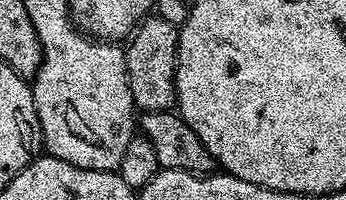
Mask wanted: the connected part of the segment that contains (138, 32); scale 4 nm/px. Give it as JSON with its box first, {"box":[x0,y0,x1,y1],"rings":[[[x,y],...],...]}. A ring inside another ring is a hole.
{"box":[124,16,178,112],"rings":[[[160,16],[141,19],[124,47],[127,76],[131,84],[134,107],[141,112],[172,111],[177,104],[177,36],[178,27]]]}

